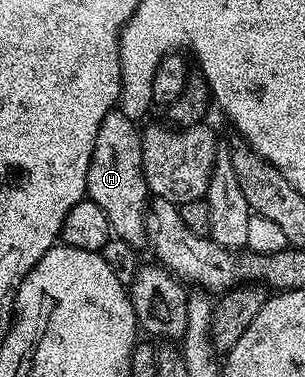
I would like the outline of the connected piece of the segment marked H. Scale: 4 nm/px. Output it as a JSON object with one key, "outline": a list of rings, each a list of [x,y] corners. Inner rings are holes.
{"outline":[[[122,111],[105,115],[97,143],[93,147],[93,159],[89,163],[86,200],[97,203],[111,224],[112,234],[118,240],[142,250],[147,245],[147,214],[149,192],[143,170],[143,135],[140,126]]]}

